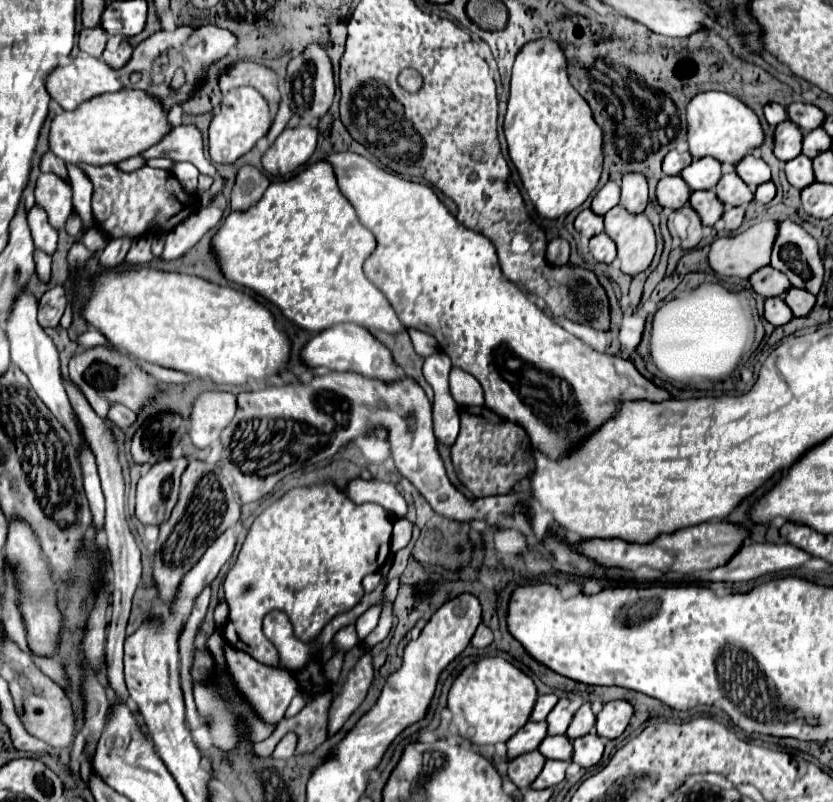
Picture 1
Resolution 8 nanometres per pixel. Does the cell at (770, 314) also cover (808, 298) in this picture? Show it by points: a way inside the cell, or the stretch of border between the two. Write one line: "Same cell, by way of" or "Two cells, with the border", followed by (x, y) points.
Two cells, with the border (784, 297), (787, 306), (791, 308), (794, 316)

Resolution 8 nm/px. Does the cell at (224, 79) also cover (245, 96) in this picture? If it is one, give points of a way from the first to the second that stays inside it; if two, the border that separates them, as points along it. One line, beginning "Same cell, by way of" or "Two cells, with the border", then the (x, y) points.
Two cells, with the border (224, 94), (241, 86), (252, 86), (268, 100), (270, 111), (274, 115)

